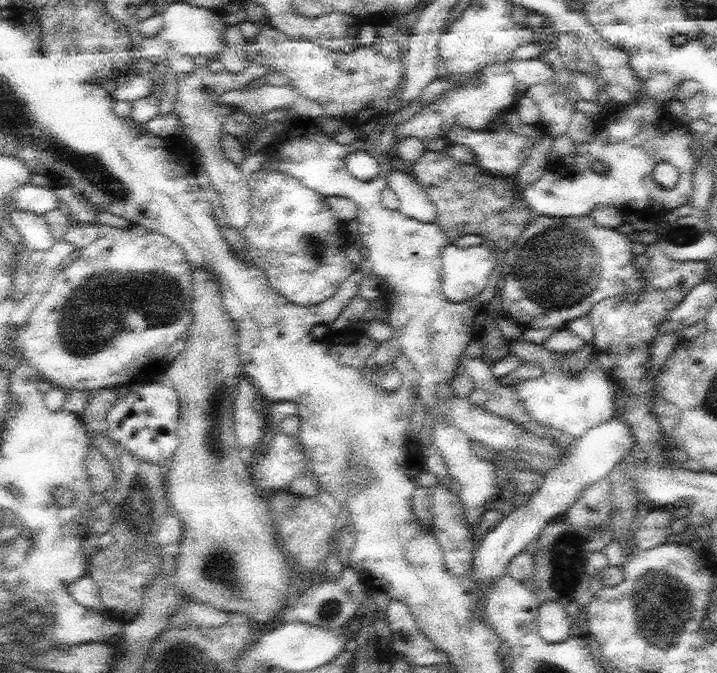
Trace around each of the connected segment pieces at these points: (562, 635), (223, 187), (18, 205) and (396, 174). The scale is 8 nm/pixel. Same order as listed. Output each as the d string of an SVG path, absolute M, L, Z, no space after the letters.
M547 600L539 604L538 626L542 638L549 643L565 644L570 636L570 625L573 620L567 607Z
M182 53L170 54L166 58L167 69L175 72L174 76L178 82L177 95L173 113L181 120L183 129L180 134L190 142L200 155L200 169L208 170L212 186L220 192L221 206L224 207L226 216L223 224L235 228L241 234L244 233L246 225L250 223L252 196L248 183L248 175L244 175L240 167L224 154L221 146L223 132L223 122L225 121L227 110L219 105L220 97L229 90L242 89L247 84L257 78L264 78L270 73L270 68L262 68L258 64L249 64L239 74L234 74L224 70L218 74L212 74L208 67L198 65L194 62L194 56L182 55Z
M29 183L23 185L19 190L16 190L14 195L10 195L10 207L6 207L6 209L2 210L4 215L10 214L8 213L8 208L16 208L16 210L30 211L43 216L44 214L61 207L62 205L60 202L62 201L56 196L55 188L53 186L40 187Z
M391 169L388 173L388 188L394 190L400 199L397 208L400 213L421 222L436 222L438 214L434 202L410 172Z

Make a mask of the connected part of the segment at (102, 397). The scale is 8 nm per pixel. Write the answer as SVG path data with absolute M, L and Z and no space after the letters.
M115 387L91 391L90 402L79 413L87 430L107 434L106 415L118 401Z

